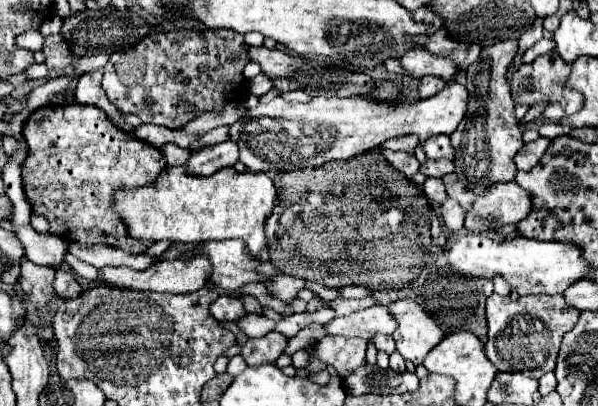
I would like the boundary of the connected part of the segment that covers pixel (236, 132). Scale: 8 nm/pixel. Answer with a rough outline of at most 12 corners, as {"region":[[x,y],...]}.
{"region":[[468,91],[412,105],[276,97],[230,125],[262,173],[320,167],[412,133],[452,135]]}

